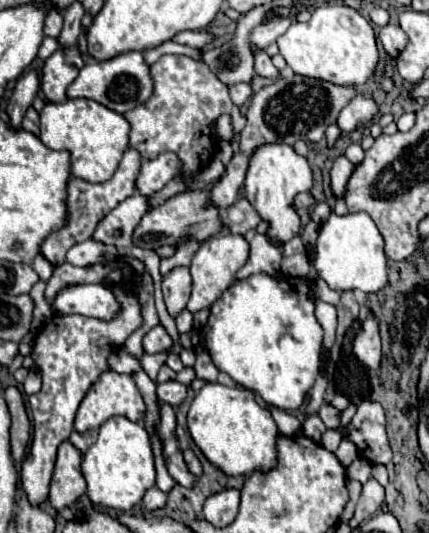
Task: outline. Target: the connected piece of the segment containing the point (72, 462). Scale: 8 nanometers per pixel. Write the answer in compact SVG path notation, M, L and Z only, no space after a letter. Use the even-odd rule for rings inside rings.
M70 442L58 446L56 470L50 484L50 504L60 512L62 508L74 504L86 492L86 480L82 474L82 452Z

